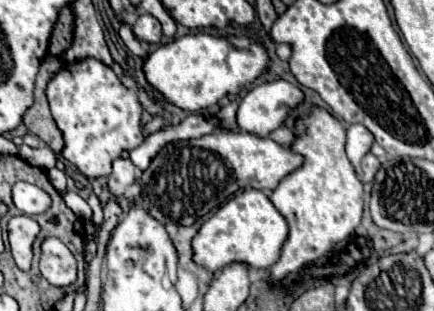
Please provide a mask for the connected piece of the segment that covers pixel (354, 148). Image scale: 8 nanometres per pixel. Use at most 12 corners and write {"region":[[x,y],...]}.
{"region":[[360,123],[348,127],[346,153],[356,171],[374,143]]}

